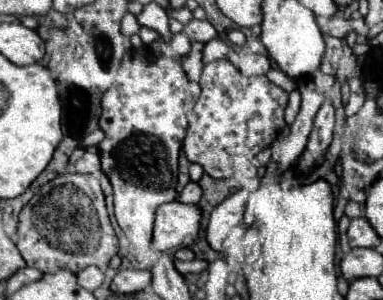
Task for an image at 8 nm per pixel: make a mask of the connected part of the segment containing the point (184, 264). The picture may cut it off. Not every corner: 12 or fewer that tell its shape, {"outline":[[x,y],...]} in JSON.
{"outline":[[175,261],[179,273],[197,273],[207,267],[205,261]]}

